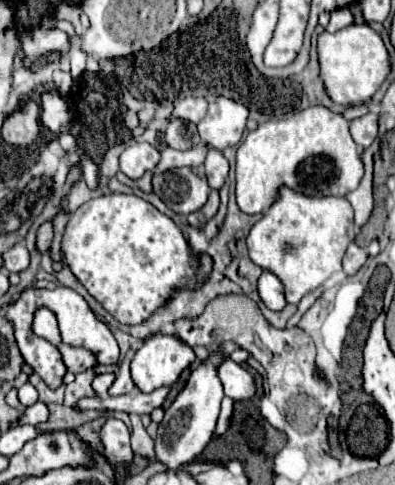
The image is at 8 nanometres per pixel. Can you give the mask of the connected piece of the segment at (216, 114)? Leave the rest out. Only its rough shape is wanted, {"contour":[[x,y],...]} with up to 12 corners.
{"contour":[[219,97],[199,121],[213,149],[241,141],[249,110]]}

